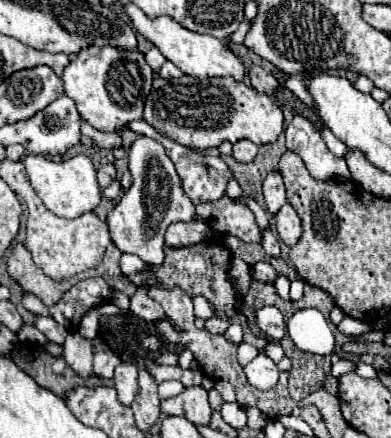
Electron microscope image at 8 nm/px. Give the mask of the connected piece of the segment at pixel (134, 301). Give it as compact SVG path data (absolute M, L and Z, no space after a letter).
M137 285L137 291L131 297L131 307L129 307L131 315L145 323L153 323L153 321L159 321L165 317L163 307L149 297L149 289L151 289L151 285Z

